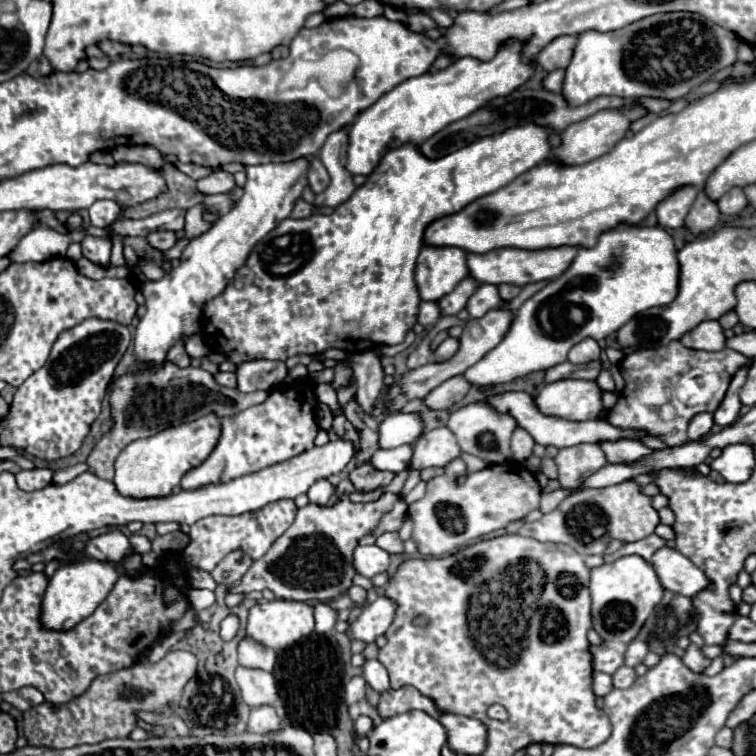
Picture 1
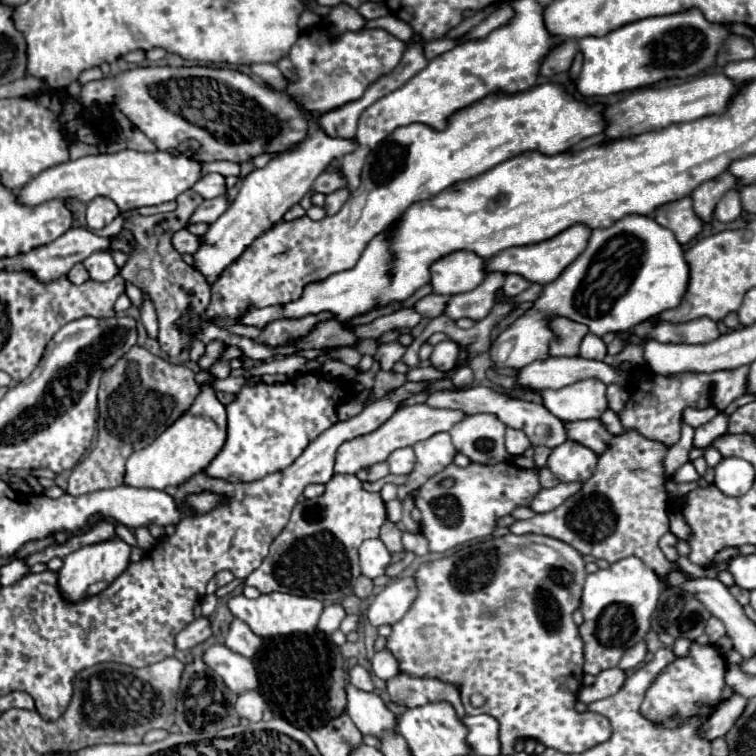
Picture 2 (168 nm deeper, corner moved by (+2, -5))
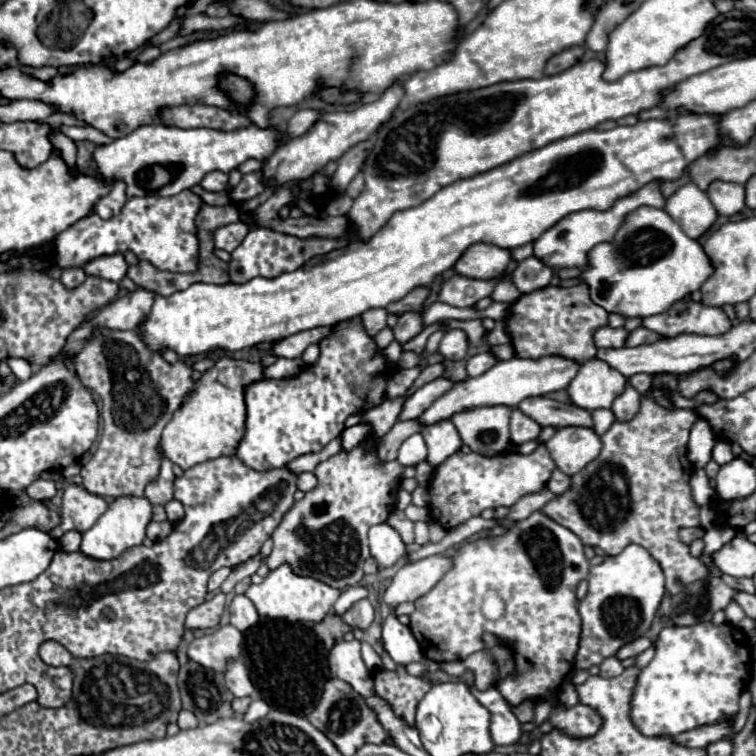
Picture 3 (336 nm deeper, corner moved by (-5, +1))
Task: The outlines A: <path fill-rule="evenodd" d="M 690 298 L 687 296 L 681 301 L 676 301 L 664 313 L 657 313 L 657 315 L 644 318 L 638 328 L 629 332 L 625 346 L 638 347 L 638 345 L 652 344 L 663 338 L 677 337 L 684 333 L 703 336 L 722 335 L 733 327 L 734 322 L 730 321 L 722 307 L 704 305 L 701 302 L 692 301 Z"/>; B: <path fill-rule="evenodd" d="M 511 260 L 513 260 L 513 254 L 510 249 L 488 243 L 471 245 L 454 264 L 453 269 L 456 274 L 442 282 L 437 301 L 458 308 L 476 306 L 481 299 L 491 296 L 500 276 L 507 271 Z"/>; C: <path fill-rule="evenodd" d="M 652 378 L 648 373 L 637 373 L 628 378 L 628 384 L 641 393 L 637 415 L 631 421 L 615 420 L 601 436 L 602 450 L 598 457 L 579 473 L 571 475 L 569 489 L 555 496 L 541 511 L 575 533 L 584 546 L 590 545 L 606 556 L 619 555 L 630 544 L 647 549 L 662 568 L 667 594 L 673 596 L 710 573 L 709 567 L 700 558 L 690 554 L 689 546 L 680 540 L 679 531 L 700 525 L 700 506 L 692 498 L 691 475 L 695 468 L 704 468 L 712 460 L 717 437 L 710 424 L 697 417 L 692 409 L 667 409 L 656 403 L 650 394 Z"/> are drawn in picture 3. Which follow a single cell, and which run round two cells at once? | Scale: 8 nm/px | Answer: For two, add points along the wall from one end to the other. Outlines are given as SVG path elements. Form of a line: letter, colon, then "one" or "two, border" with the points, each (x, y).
A: two, border (641, 325), (659, 333), (663, 337)
B: two, border (456, 274), (473, 278), (498, 278)
C: two, border (698, 417), (691, 425), (686, 443), (687, 459), (694, 468)

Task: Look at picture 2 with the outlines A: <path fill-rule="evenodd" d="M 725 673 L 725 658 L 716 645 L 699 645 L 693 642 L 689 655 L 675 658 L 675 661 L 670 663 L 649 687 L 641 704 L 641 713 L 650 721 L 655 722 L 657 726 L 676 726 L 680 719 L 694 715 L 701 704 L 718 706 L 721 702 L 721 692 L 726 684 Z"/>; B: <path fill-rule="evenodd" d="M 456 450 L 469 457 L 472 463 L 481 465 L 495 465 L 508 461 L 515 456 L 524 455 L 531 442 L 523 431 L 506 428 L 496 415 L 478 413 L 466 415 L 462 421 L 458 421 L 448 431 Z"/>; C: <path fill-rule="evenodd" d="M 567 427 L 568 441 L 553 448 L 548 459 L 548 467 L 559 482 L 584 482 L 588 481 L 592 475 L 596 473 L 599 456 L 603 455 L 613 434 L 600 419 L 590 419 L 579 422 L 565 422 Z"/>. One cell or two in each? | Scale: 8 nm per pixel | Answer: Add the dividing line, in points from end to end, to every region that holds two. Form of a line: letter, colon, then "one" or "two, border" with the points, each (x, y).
A: one
B: two, border (506, 428), (504, 447), (512, 457)
C: two, border (568, 439), (570, 438), (588, 446), (598, 456)

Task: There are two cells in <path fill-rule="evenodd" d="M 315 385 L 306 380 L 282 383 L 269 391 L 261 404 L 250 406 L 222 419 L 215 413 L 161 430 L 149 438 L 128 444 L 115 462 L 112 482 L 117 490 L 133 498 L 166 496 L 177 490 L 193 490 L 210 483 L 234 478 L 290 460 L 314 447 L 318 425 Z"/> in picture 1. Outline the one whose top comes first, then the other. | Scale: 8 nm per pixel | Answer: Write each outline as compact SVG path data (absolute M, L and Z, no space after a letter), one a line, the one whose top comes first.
M310 377L282 383L269 391L261 404L250 406L233 416L223 417L221 435L213 452L202 464L183 476L179 488L193 490L210 483L229 482L313 449L315 437L320 430L318 400L314 389Z
M215 413L161 430L149 438L128 444L115 462L112 482L117 490L133 498L166 496L180 487L181 479L192 468L202 464L213 452L221 435L222 419Z

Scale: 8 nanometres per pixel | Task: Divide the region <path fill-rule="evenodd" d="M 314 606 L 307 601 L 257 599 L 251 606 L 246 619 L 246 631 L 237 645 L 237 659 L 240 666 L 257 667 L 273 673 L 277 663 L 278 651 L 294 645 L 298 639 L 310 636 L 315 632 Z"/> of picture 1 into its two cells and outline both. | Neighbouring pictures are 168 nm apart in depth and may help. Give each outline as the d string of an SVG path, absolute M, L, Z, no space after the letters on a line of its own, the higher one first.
M257 599L251 606L246 619L246 631L252 640L273 648L273 650L285 650L285 647L294 645L298 639L310 636L315 632L314 606L307 601L272 599L271 601Z
M243 634L236 652L240 666L257 667L273 673L278 655L278 651L273 648L268 648L268 646L252 640L249 635Z

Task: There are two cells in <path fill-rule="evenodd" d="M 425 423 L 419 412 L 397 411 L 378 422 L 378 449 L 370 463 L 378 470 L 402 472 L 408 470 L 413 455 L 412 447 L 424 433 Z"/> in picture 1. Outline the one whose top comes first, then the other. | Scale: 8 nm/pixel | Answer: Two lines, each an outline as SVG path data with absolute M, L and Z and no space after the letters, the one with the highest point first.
M397 411L378 422L378 449L389 450L403 444L414 445L424 433L425 423L419 412Z
M403 444L389 450L377 449L372 454L370 463L373 463L378 470L393 472L393 474L408 470L413 455L412 447L410 444Z

